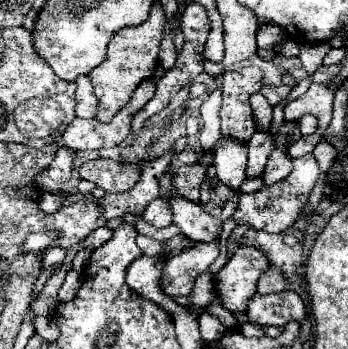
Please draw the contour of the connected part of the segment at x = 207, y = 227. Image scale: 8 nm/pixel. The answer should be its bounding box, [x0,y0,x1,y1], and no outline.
[168,196,238,242]

